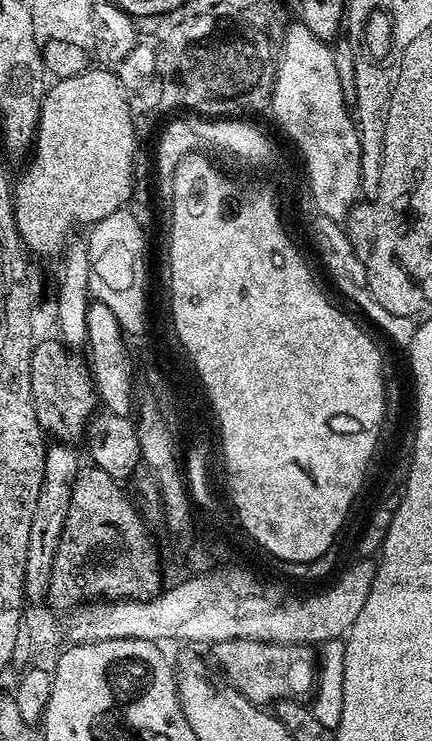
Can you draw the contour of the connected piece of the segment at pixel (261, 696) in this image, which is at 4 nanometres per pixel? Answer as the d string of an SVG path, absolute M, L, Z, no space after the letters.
M238 638L213 644L210 651L228 675L225 676L227 683L254 704L268 706L278 700L303 701L313 695L318 679L318 656L309 645Z

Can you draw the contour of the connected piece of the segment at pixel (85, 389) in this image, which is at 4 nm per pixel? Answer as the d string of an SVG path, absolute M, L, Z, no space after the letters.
M59 339L44 340L35 345L32 349L32 361L30 362L30 390L34 398L34 410L40 423L49 437L60 442L83 441L86 436L86 429L89 420L92 419L98 408L98 395L94 377L89 365L83 359L79 360L79 355L73 354L61 343Z

